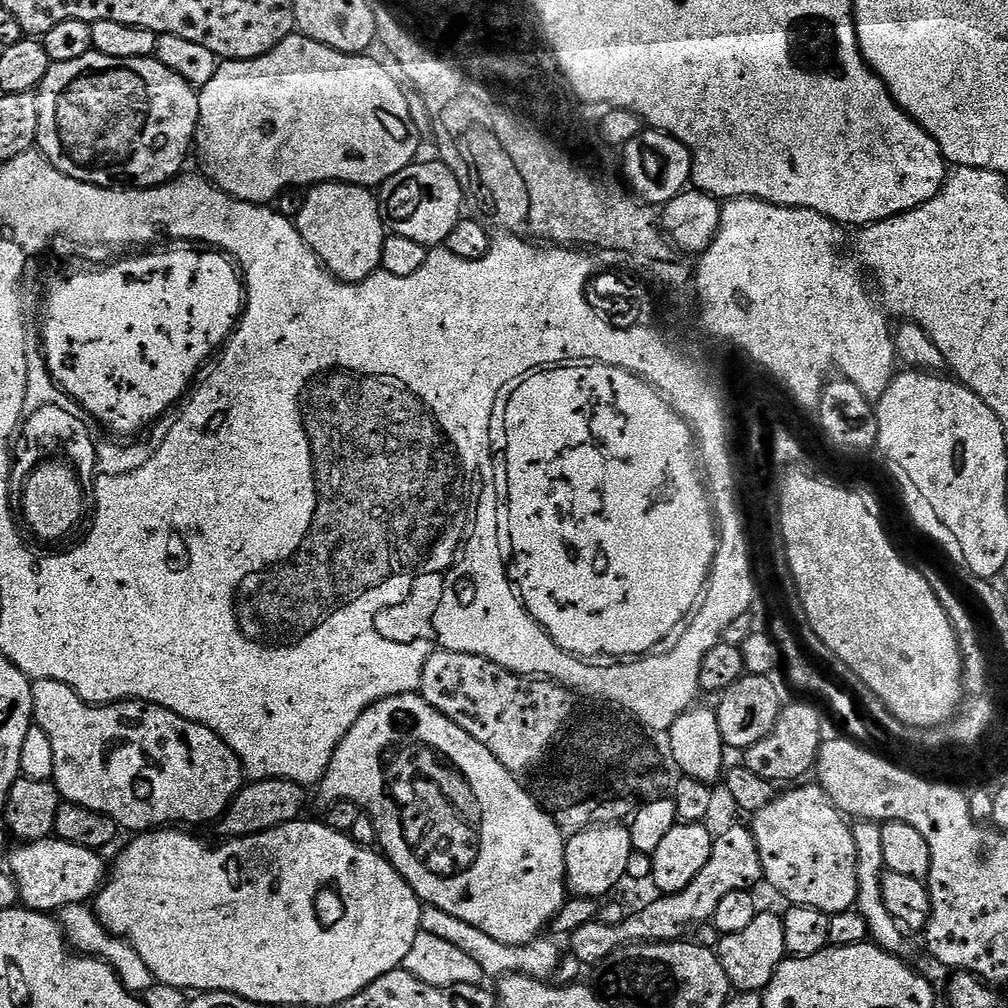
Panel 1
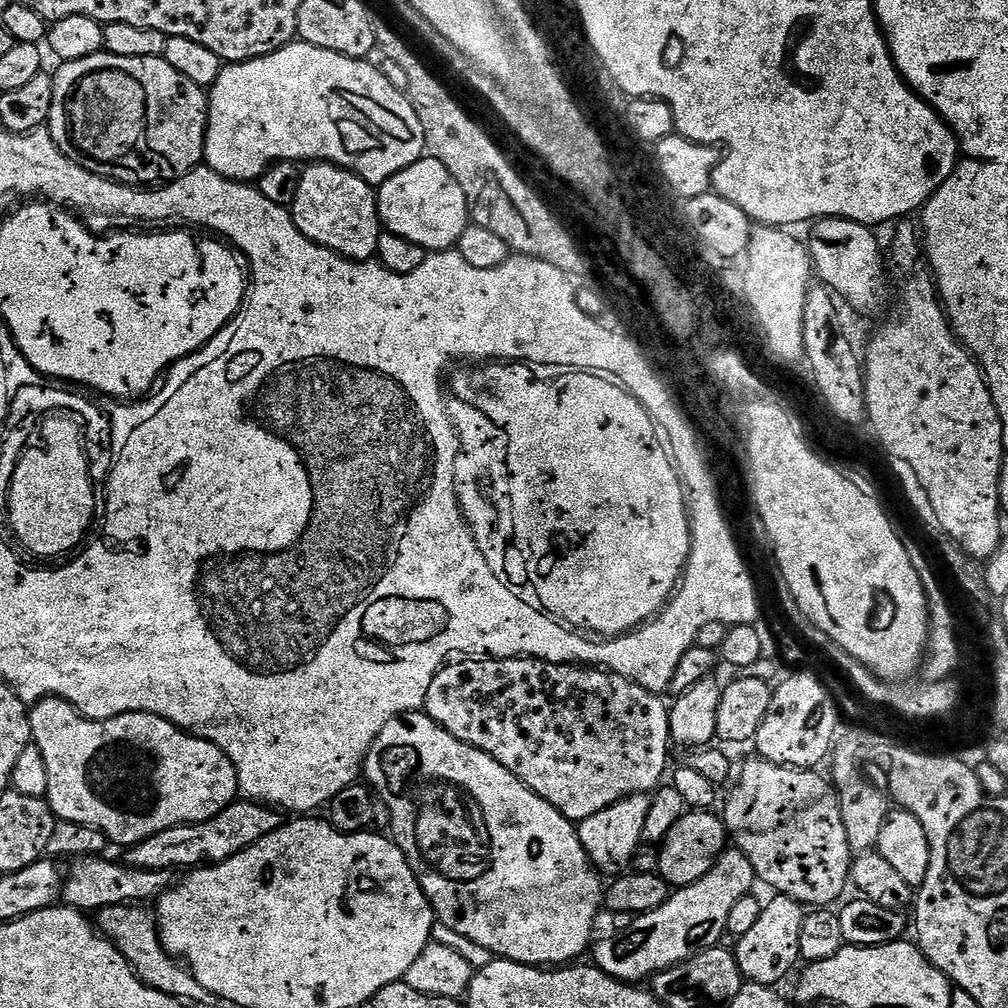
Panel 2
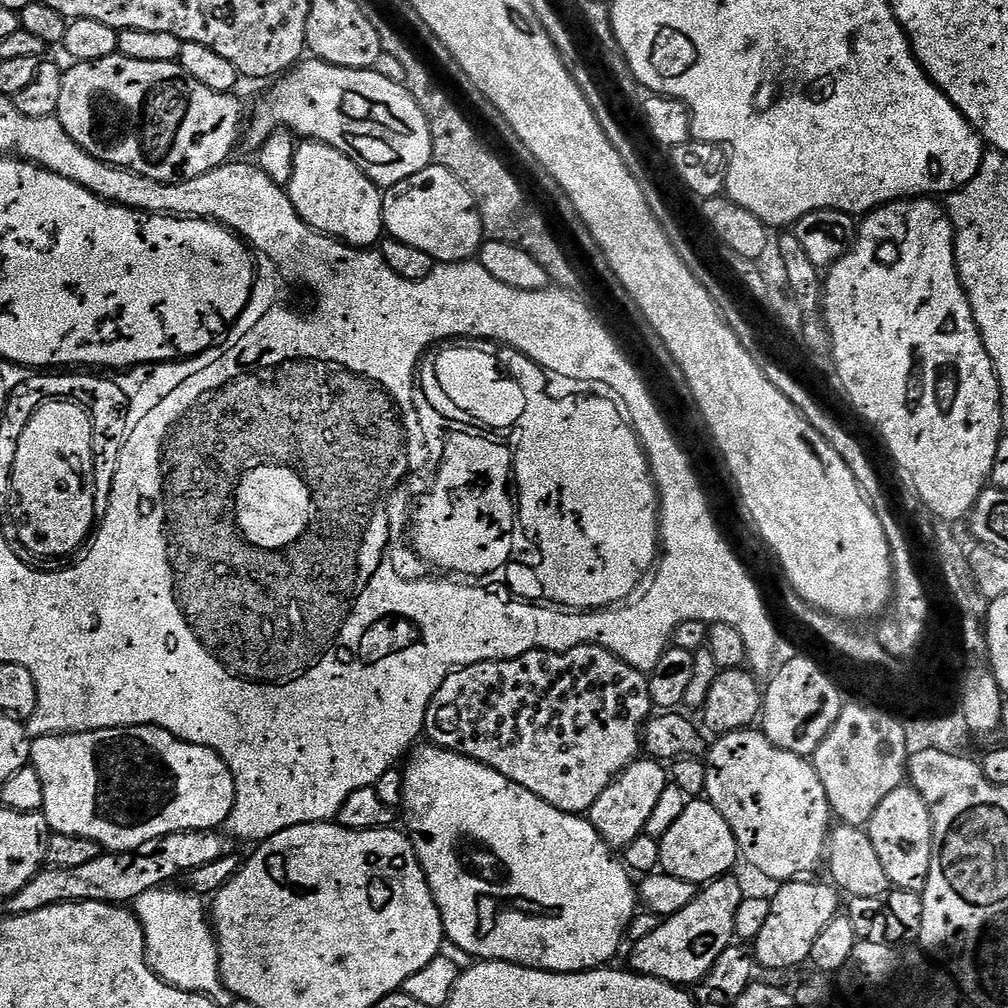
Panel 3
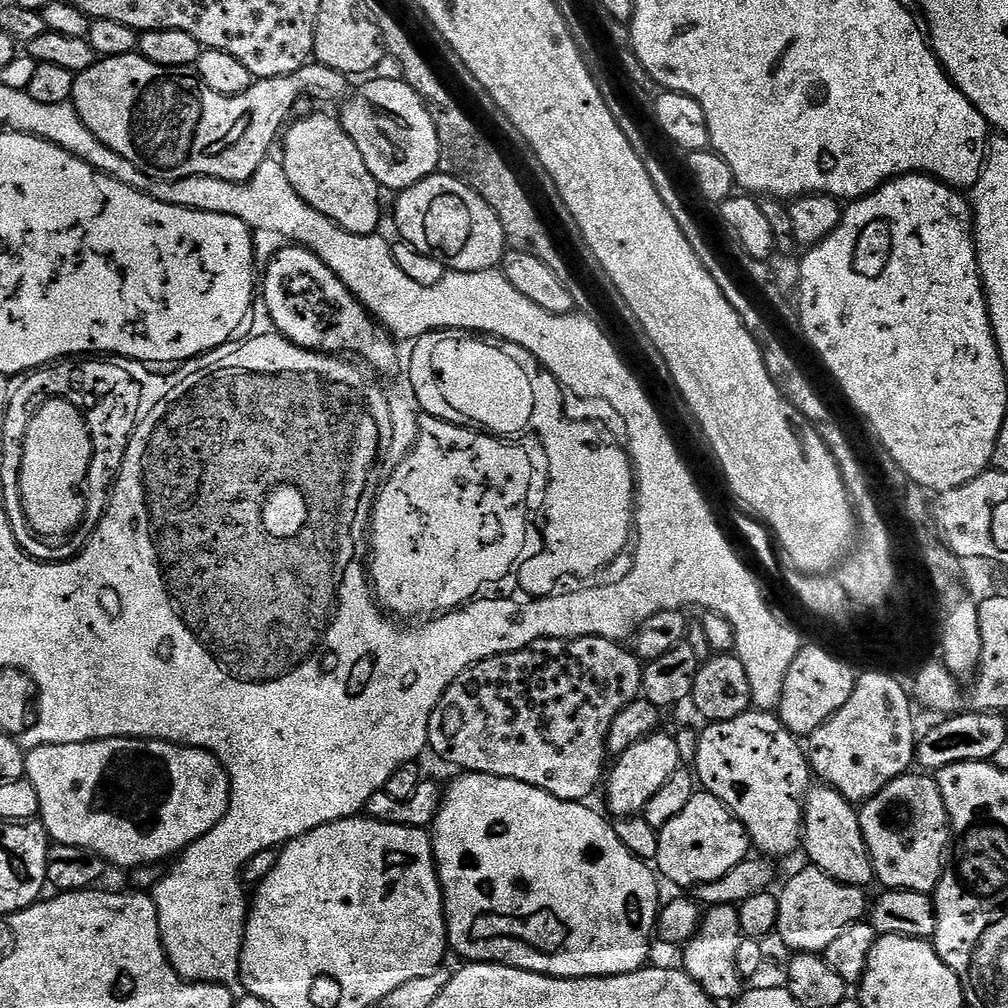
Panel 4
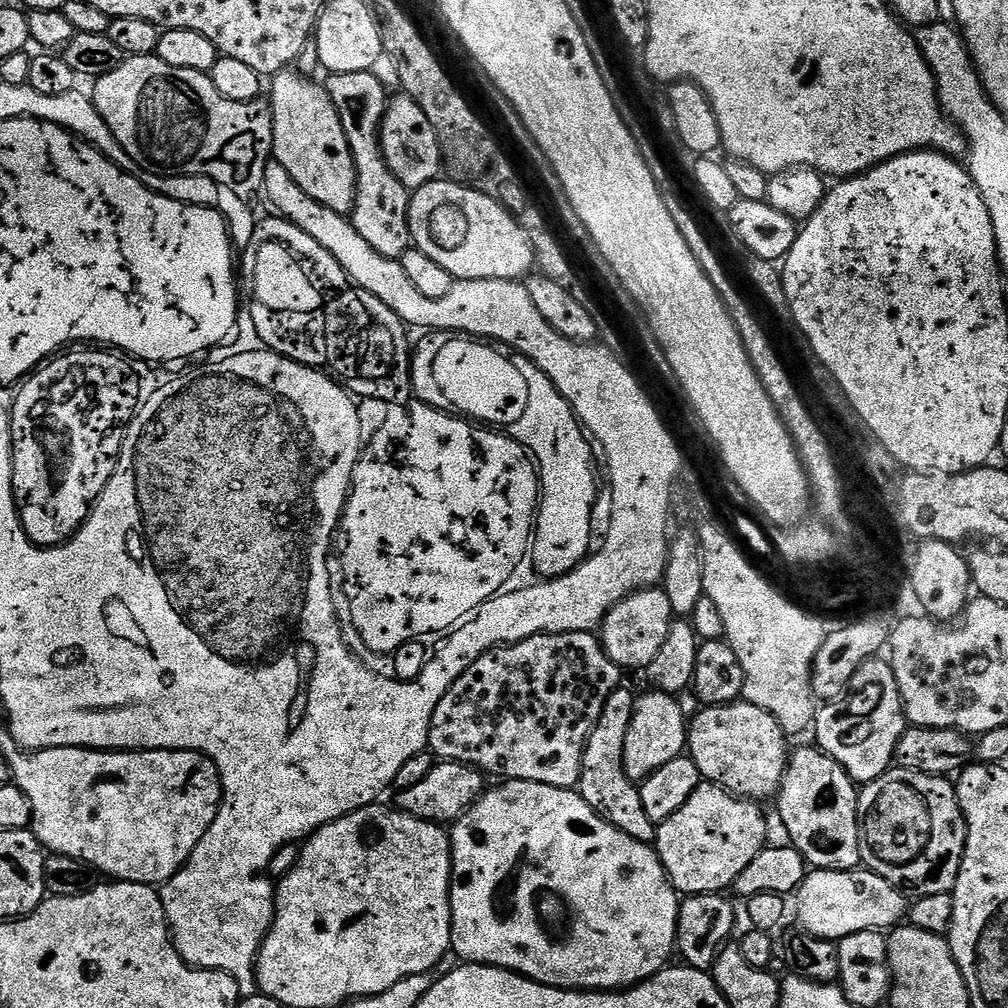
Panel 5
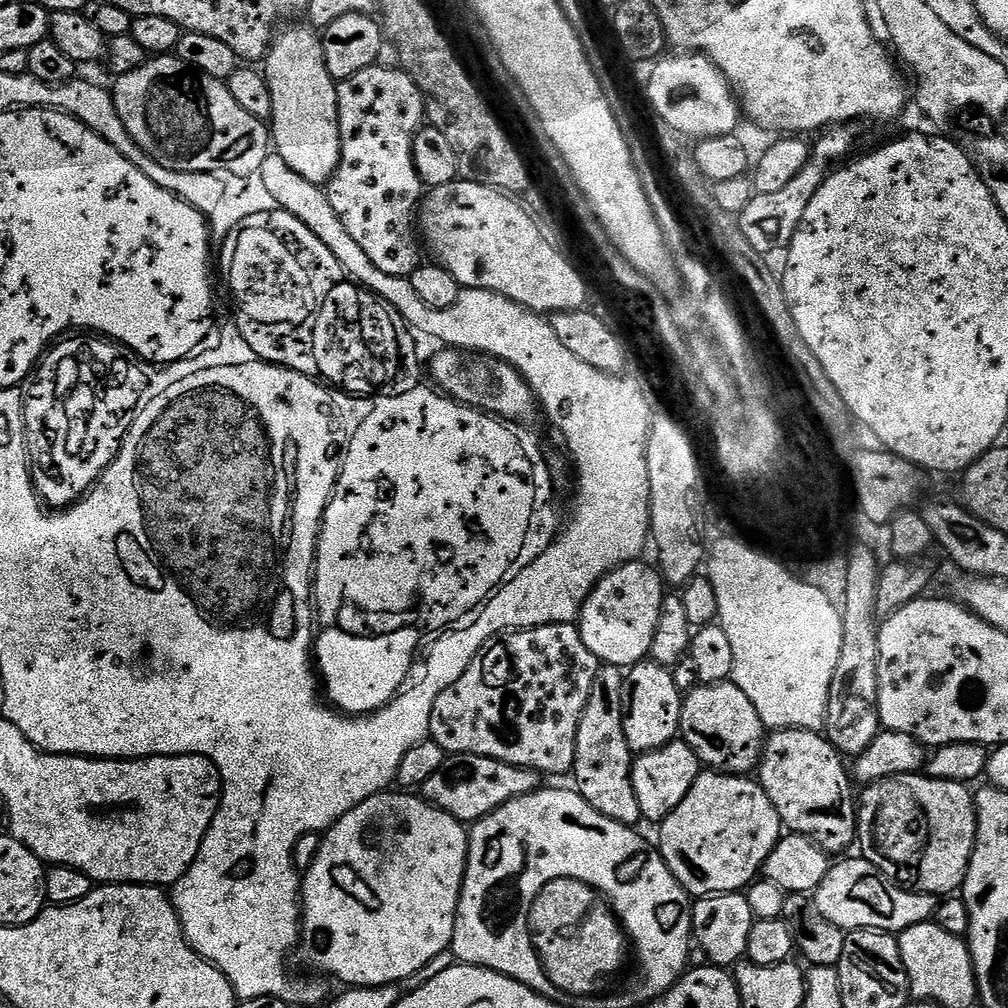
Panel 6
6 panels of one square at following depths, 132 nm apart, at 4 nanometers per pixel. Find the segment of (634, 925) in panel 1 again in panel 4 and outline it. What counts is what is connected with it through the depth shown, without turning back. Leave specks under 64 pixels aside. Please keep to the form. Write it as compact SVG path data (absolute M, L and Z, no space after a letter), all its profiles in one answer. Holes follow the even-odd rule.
M717 904L709 907L703 913L695 938L683 945L683 971L687 972L690 978L694 978L694 982L698 982L698 986L702 986L702 990L706 990L706 994L711 1000L732 1002L741 995L742 978L736 969L736 958L741 939L739 911L731 904Z

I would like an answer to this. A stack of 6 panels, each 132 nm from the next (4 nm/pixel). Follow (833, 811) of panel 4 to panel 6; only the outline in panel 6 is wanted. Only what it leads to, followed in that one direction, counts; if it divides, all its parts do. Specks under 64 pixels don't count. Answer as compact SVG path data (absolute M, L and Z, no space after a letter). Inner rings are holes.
M781 728L765 739L764 754L758 765L758 783L770 798L774 810L778 810L781 825L789 833L810 838L829 854L844 852L858 840L858 800L854 792L852 796L850 772L846 764L844 768L844 763L845 757L837 752L827 735L808 732L804 728Z

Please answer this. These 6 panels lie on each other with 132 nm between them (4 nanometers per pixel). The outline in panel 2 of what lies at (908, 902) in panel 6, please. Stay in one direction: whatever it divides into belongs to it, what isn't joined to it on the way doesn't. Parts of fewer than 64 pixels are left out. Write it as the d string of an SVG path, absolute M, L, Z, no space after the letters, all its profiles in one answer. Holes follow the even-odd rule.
M776 894L771 898L772 901L764 904L762 914L758 914L758 923L735 941L734 951L738 970L745 981L776 986L779 985L779 980L784 980L791 974L795 964L801 963L798 937L802 934L806 908L797 900L791 900L789 896Z

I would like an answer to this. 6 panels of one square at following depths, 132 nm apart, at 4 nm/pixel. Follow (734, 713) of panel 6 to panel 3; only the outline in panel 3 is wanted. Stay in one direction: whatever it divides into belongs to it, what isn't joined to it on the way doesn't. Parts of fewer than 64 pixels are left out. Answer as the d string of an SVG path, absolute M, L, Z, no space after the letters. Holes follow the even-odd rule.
M755 727L743 728L740 732L725 732L719 737L717 744L713 743L706 753L705 770L705 788L703 795L706 797L708 803L714 805L722 814L722 818L726 818L726 822L730 826L730 830L736 839L736 851L756 872L761 872L768 880L776 880L775 882L787 882L797 878L807 877L816 867L821 867L822 861L826 856L826 849L828 847L828 837L830 829L834 824L834 817L832 815L832 806L830 798L826 794L826 786L822 786L822 778L818 778L818 770L812 765L811 759L799 756L796 753L788 753L784 749L780 749L770 740L764 736L763 732L757 730Z

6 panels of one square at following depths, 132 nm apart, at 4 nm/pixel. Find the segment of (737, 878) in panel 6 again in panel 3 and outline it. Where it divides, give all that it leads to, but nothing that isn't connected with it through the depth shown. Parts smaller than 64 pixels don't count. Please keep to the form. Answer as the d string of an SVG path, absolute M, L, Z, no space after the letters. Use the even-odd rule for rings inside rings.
M704 798L689 799L682 818L678 818L678 822L674 822L674 826L670 826L670 830L666 830L666 834L660 837L659 842L660 868L669 872L674 878L682 878L697 886L711 884L719 876L729 875L733 871L732 867L735 866L736 860L738 864L736 839L726 822L726 818L722 818L719 810Z

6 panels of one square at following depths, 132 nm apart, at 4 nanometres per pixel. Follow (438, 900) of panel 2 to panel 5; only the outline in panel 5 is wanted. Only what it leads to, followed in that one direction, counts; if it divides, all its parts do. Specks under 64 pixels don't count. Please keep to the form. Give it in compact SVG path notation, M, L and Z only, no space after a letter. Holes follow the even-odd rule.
M504 780L504 781L503 781L503 782L500 782L500 783L497 783L497 784L500 784L500 785L498 785L498 786L497 786L497 788L492 788L492 787L489 787L489 788L488 788L488 789L487 789L487 791L485 791L485 792L484 792L484 793L483 793L483 794L481 794L481 795L480 795L480 796L479 796L479 797L478 797L478 799L476 799L476 800L475 800L475 802L474 802L474 803L472 803L472 804L471 804L471 805L470 805L470 806L469 806L469 807L468 807L468 809L467 809L467 810L466 810L466 811L465 811L465 812L463 812L463 813L462 813L462 815L461 815L461 816L459 816L459 818L458 818L458 819L457 819L457 820L456 820L456 821L455 821L455 822L454 822L454 823L453 823L453 824L452 824L452 825L451 825L451 828L450 828L450 839L451 839L451 841L452 841L452 887L451 887L451 889L450 889L450 895L451 895L451 898L452 898L452 947L451 947L451 951L452 951L452 952L453 952L453 953L455 953L455 952L457 952L457 954L458 954L458 955L460 955L460 956L461 956L461 957L460 957L460 958L459 958L459 959L460 959L460 960L461 960L461 961L464 961L464 962L467 962L467 963L469 963L469 964L490 964L490 965L492 965L492 967L494 967L494 968L506 968L506 969L508 969L508 971L509 971L509 972L517 972L517 974L518 974L518 975L519 975L519 976L526 976L526 977L528 977L528 979L530 979L530 980L537 980L537 981L538 981L538 982L539 982L539 984L548 984L548 985L550 985L550 986L551 986L551 987L552 987L552 988L567 988L567 989L569 989L569 990L587 990L587 991L589 991L589 992L611 992L611 991L613 991L613 990L624 990L624 989L627 989L627 988L628 988L628 987L629 987L629 986L631 986L631 985L634 985L634 984L638 984L638 983L640 983L640 981L642 981L642 980L647 980L647 979L648 979L648 977L650 977L650 976L652 976L652 975L654 975L654 973L655 973L655 972L657 972L657 970L659 970L659 969L661 969L661 968L663 968L663 967L665 967L665 965L667 965L667 964L668 964L668 963L669 963L669 960L668 960L668 955L670 955L670 954L671 954L671 952L672 952L672 955L673 955L673 952L674 952L674 949L675 949L675 948L676 948L676 927L677 927L677 926L678 926L678 914L679 914L679 913L680 913L680 902L681 902L681 897L680 897L680 896L679 896L679 895L678 895L678 893L677 893L677 891L676 891L676 889L675 889L675 888L673 888L673 887L672 887L672 881L671 881L671 880L669 880L669 879L668 879L668 875L667 875L667 874L666 874L666 870L665 870L665 869L664 869L664 867L663 867L663 866L662 866L662 862L661 862L661 861L660 861L660 855L659 855L659 854L657 854L657 853L656 853L656 850L655 850L655 847L653 847L653 845L651 845L651 844L643 844L643 843L642 843L642 842L638 842L638 841L637 841L637 840L635 840L635 839L634 839L634 838L630 838L630 834L622 834L622 830L618 830L618 829L617 829L617 828L615 828L615 827L614 827L614 826L613 826L613 825L612 825L612 824L611 824L611 823L610 823L610 822L606 822L606 821L605 821L605 820L603 820L603 819L602 819L602 818L601 818L601 816L600 816L600 815L598 815L598 813L596 813L596 811L595 811L595 810L593 810L593 808L592 808L592 807L591 807L591 806L589 806L589 805L588 805L588 803L586 803L586 801L585 801L585 800L584 800L584 799L583 799L583 798L582 798L582 797L580 797L580 794L579 794L579 791L576 791L576 790L573 790L573 789L570 789L570 788L555 788L555 787L554 787L554 786L546 786L546 785L545 785L545 784L543 784L543 783L542 783L542 782L530 782L530 781L529 781L529 780ZM559 899L560 899L560 900L564 900L564 904L565 904L565 906L566 906L566 907L568 907L568 912L569 912L569 914L570 914L570 915L572 915L572 921L570 921L570 922L569 922L569 924L568 924L568 929L566 929L566 930L565 930L565 932L564 932L564 936L558 936L558 937L556 937L556 938L554 938L554 937L552 937L552 936L551 936L551 934L550 934L550 933L548 933L548 932L547 932L547 930L546 930L546 929L544 929L544 924L543 924L543 922L544 922L544 923L546 923L546 924L556 924L556 923L558 923L558 922L559 922L559 920L560 920L560 919L562 919L562 918L563 918L563 916L564 916L564 912L563 912L563 910L562 910L562 909L560 909L560 900L559 900Z

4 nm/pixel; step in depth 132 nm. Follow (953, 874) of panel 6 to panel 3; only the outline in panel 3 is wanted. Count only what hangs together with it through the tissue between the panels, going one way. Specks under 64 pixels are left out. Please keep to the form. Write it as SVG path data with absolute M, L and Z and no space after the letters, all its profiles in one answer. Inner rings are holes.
M911 786L894 790L882 806L878 806L866 831L886 869L889 885L902 892L923 893L932 865L932 815L922 794Z

